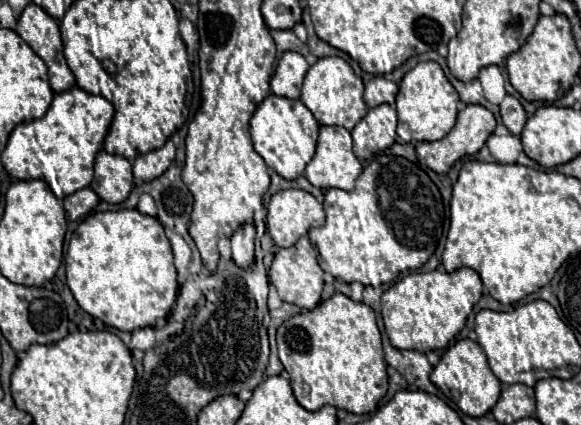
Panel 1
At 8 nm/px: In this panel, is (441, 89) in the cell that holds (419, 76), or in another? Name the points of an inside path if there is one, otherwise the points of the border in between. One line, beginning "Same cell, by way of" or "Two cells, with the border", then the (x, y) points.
Same cell, by way of (435, 84)

